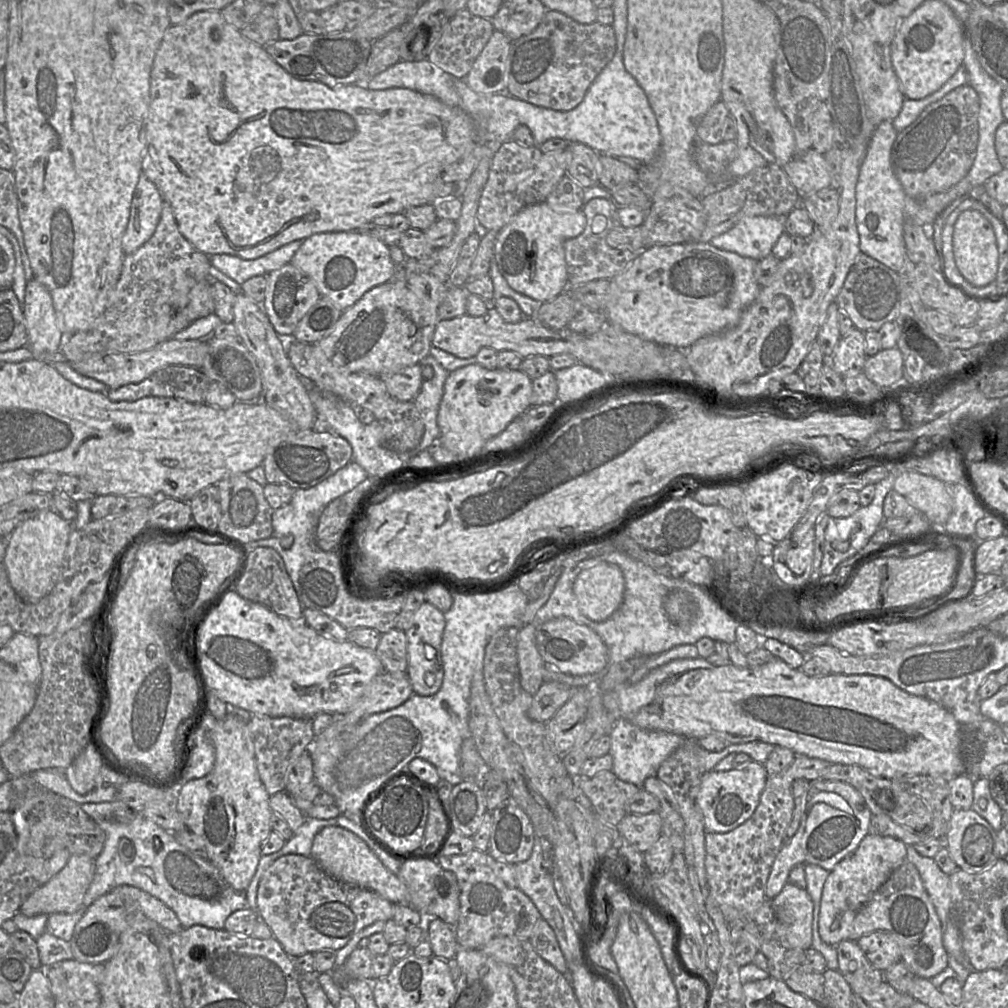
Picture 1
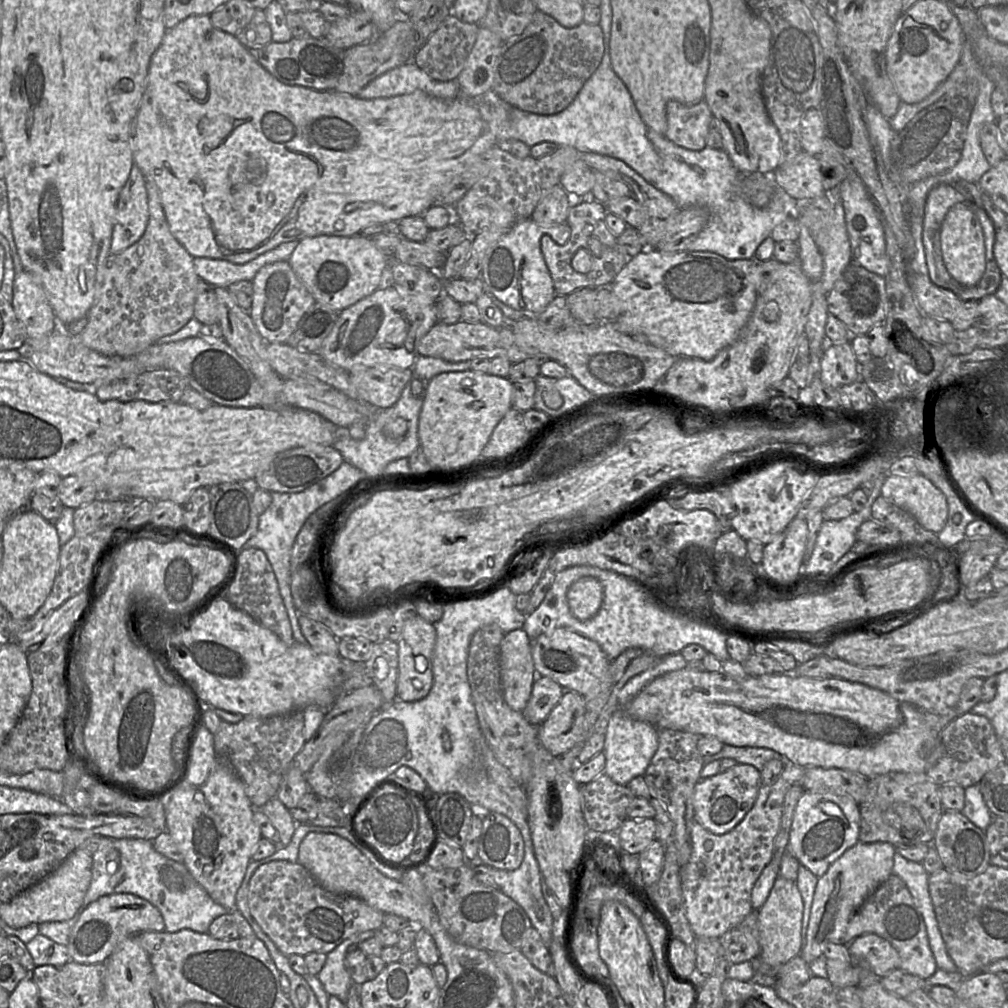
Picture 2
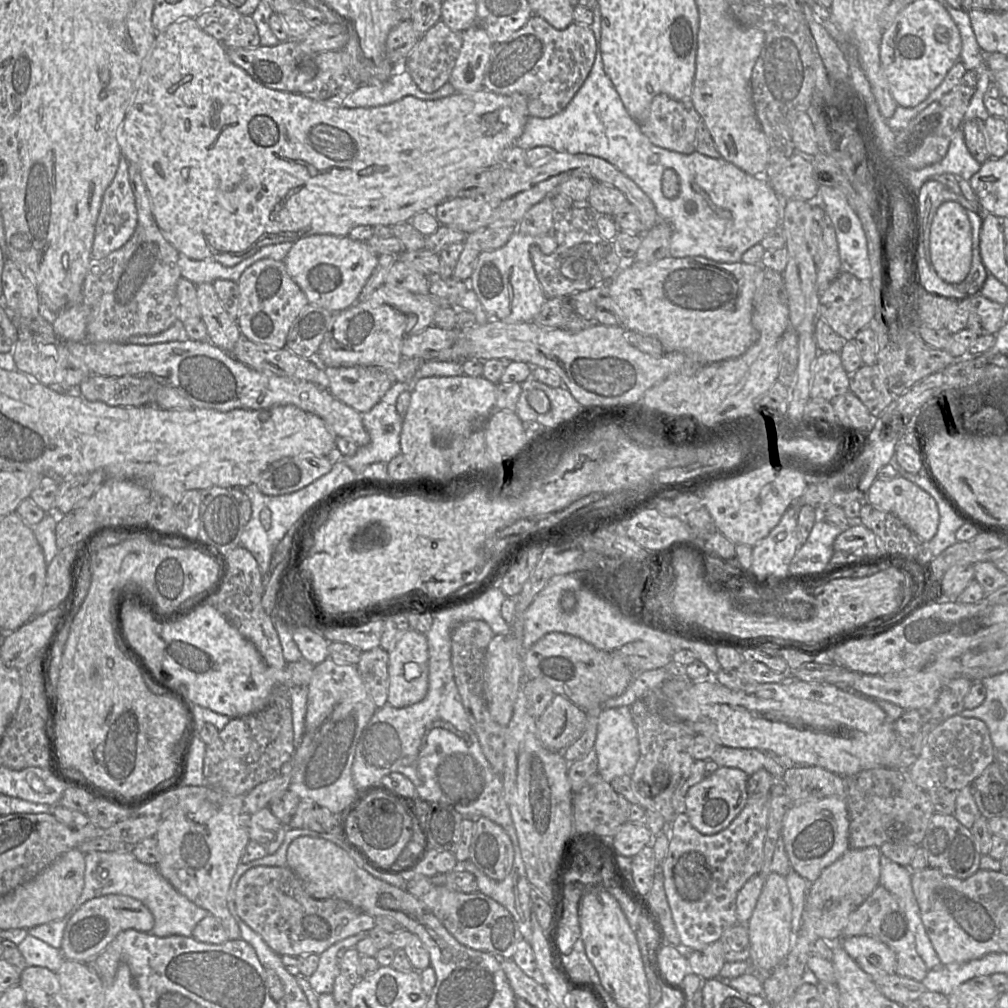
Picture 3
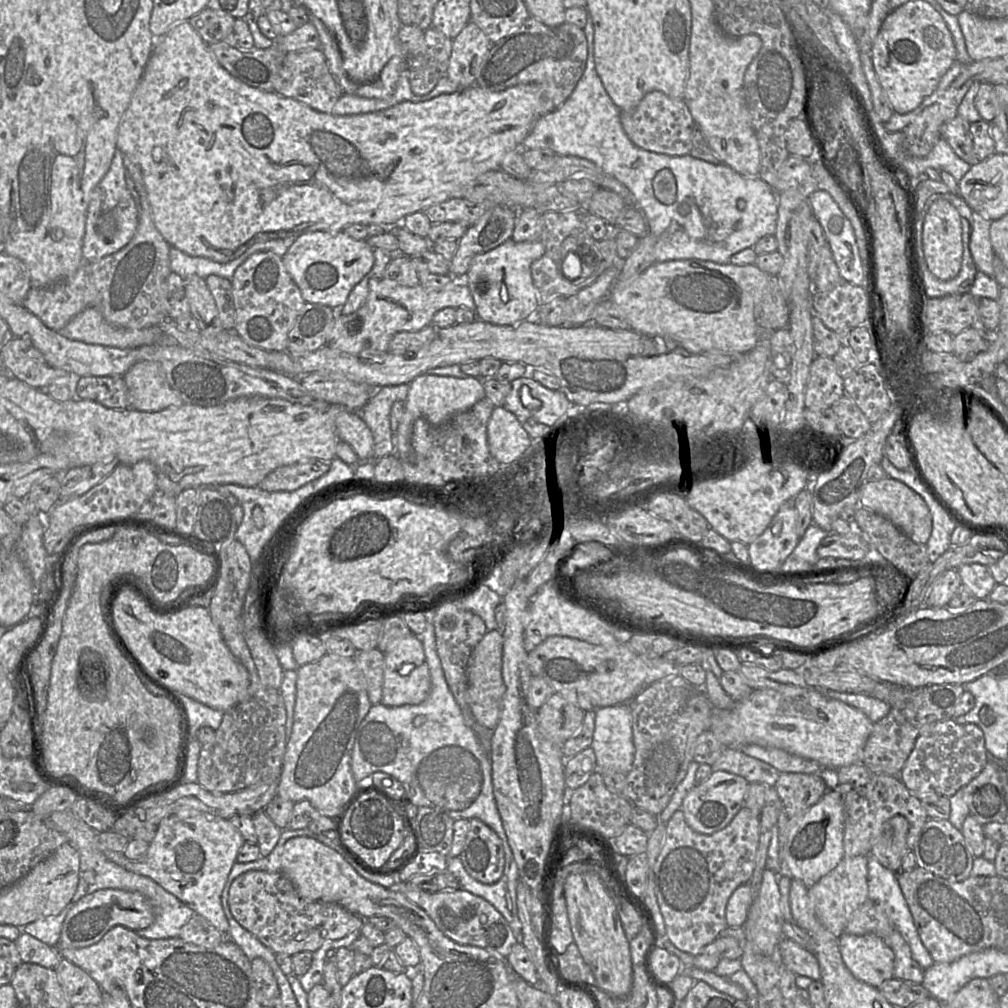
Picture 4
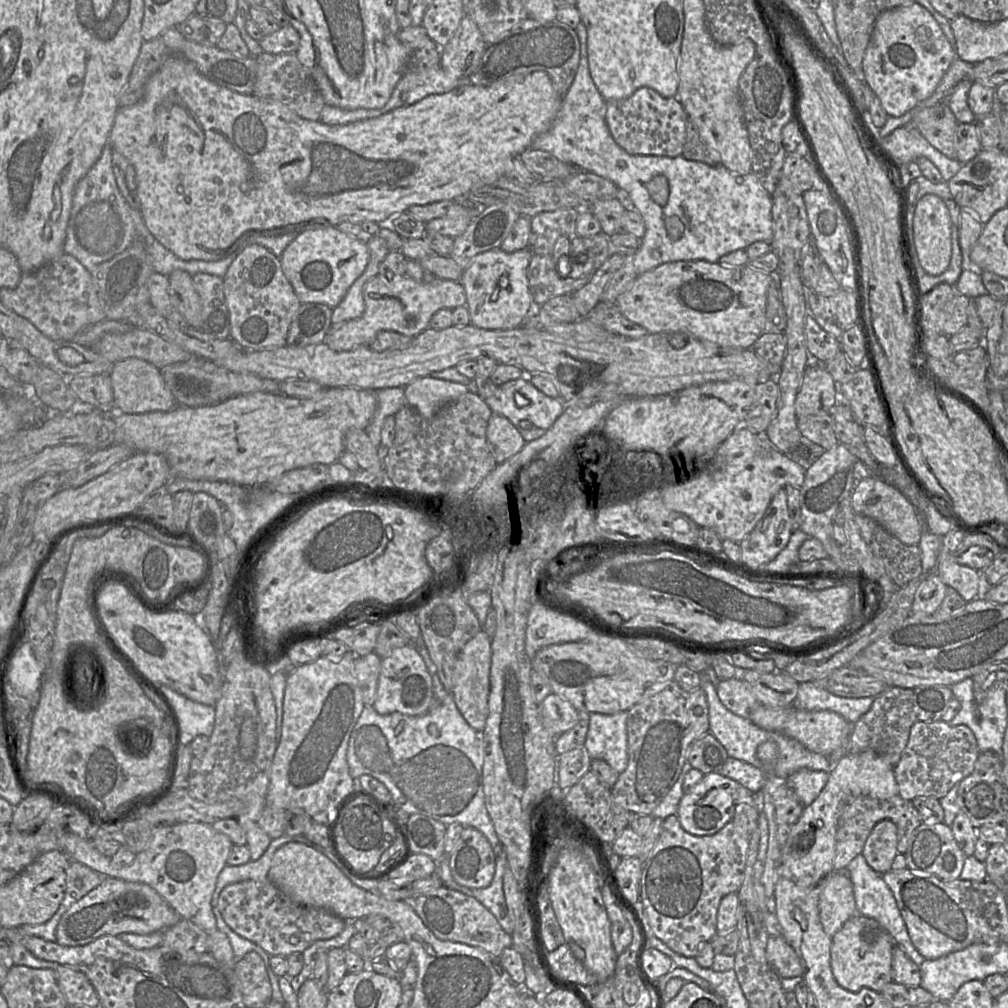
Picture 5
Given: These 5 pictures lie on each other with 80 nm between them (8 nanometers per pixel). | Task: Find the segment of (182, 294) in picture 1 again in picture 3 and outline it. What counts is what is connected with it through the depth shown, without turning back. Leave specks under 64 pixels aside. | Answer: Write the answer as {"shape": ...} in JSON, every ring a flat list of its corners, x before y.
{"shape":[[129,162,128,171,138,213,137,227,124,246,100,260,93,260,88,268,82,288,83,303,89,309,84,342,125,344,132,336,158,334,178,321,176,287,182,277,179,253,163,236,154,219,140,169]]}

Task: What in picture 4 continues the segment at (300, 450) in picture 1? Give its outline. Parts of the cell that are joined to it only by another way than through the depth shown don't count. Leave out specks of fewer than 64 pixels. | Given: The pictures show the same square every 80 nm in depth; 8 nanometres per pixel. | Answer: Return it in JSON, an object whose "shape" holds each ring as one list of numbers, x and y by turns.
{"shape":[[317,458,281,466,269,473,258,485,268,492,294,491,325,475,330,462]]}

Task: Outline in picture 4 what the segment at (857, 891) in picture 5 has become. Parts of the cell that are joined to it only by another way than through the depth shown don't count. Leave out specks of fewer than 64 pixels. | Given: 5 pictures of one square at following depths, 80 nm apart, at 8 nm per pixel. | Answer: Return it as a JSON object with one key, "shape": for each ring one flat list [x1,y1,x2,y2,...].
{"shape":[[868,856,868,899,884,909,889,922,902,935,911,949,912,958,923,968,934,962,914,926,912,915,897,881,898,872,883,867]]}

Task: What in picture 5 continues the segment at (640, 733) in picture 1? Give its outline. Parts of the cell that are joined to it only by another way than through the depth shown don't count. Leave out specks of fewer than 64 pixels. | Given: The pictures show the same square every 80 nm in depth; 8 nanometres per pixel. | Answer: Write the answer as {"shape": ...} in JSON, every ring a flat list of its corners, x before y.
{"shape":[[627,711,612,715,590,713,584,748,592,759,605,761,622,773,628,765]]}

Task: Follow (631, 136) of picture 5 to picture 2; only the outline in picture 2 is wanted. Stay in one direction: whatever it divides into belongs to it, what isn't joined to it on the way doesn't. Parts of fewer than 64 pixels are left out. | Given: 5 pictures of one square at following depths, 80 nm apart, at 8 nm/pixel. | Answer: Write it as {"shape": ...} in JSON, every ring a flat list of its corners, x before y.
{"shape":[[669,101,666,105,666,119,667,130,664,136,668,140,692,151,706,148,713,117,704,101,693,105]]}

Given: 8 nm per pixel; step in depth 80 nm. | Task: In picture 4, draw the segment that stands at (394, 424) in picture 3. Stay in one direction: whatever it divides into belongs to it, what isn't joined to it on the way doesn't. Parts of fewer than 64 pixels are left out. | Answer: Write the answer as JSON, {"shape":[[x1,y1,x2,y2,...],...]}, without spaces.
{"shape":[[409,384,381,387,360,411,373,435,373,460,389,455,396,456,396,446,393,443,393,433,390,428,390,413,395,402,406,400,409,387]]}

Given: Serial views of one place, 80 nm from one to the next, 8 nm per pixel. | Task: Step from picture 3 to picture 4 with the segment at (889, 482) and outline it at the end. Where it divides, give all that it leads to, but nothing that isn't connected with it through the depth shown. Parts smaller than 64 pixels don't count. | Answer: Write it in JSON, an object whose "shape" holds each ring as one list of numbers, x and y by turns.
{"shape":[[884,478,868,482,862,489,859,505,887,519,904,532,913,542,926,544,932,532,932,515,925,500,906,484]]}

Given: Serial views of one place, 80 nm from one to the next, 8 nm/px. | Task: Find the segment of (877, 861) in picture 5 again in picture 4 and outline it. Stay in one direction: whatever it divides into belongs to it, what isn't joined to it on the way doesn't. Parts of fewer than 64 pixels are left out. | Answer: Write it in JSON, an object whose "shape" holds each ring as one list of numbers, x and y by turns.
{"shape":[[896,816,886,822,878,841,872,847,869,856,874,857,883,867,900,872,903,857,910,852,906,844,908,821]]}

